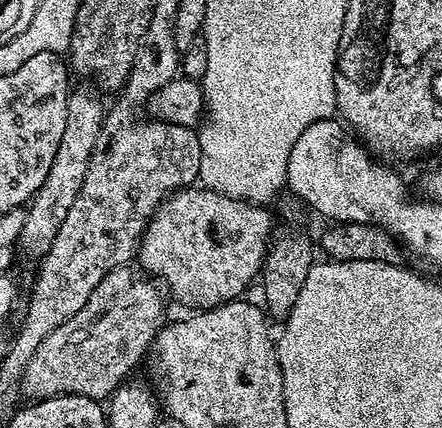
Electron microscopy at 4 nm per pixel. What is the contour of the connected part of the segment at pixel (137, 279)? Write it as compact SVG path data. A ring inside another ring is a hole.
M130 264L118 266L108 272L108 276L104 276L104 280L100 280L100 284L92 288L88 304L84 304L84 308L80 308L80 312L76 312L72 320L60 324L60 328L56 328L56 332L52 332L52 336L48 336L44 344L36 348L36 356L32 356L28 368L24 368L21 397L37 400L75 394L99 400L109 399L110 395L131 377L130 370L137 368L138 361L147 357L158 331L164 325L164 319L167 317L166 306L162 303L163 291L160 286L158 291L157 285L159 286L159 283L151 275Z

